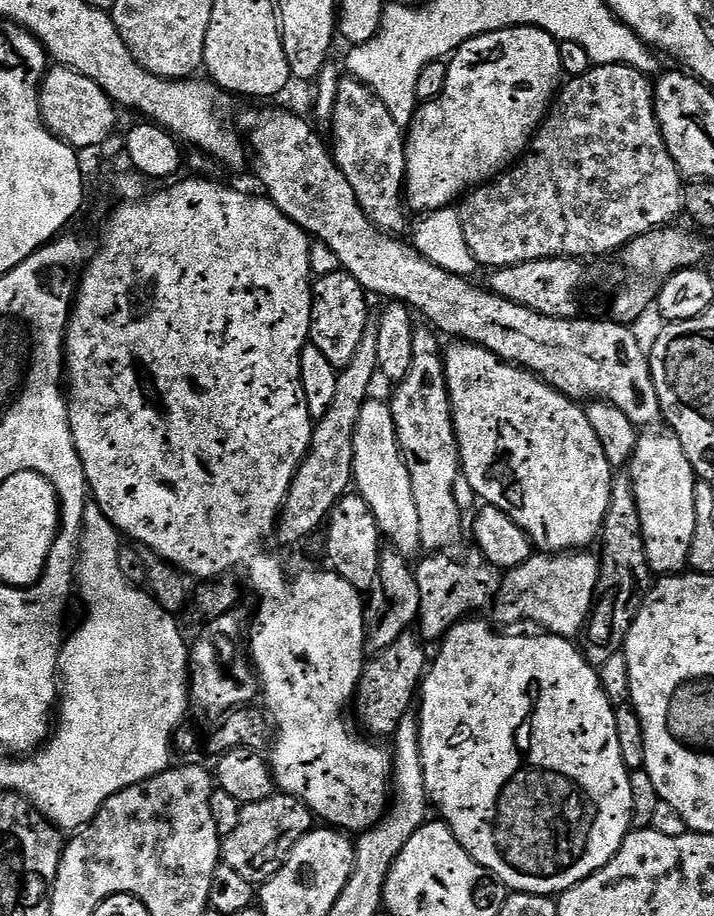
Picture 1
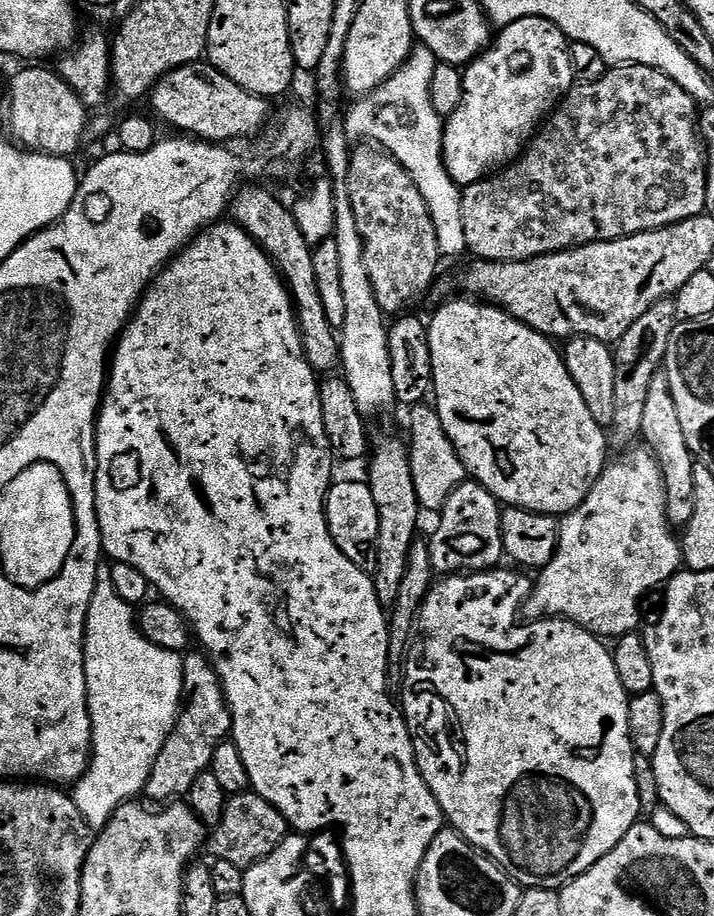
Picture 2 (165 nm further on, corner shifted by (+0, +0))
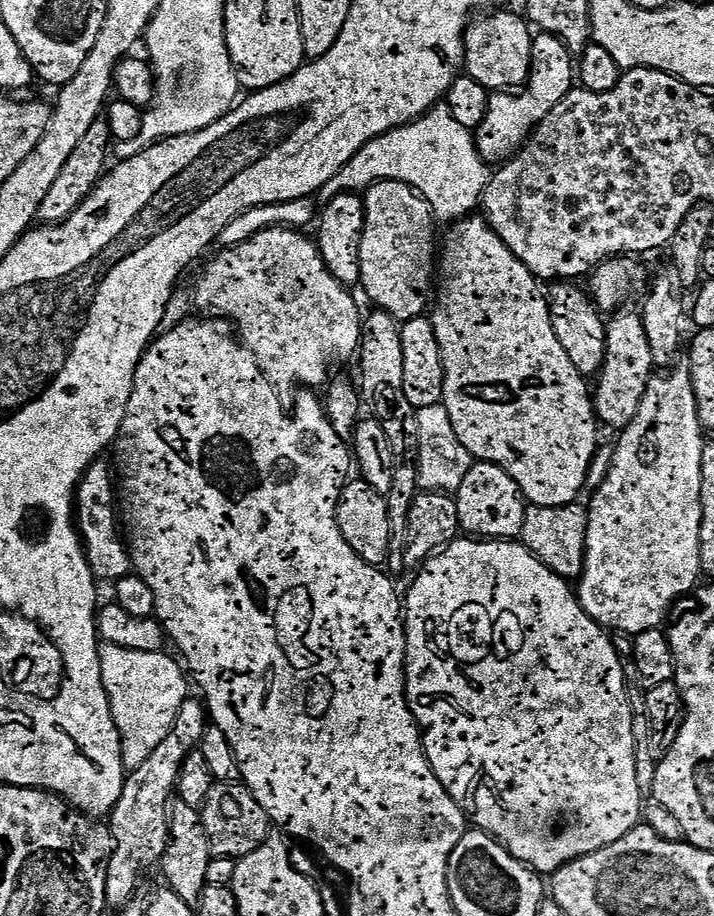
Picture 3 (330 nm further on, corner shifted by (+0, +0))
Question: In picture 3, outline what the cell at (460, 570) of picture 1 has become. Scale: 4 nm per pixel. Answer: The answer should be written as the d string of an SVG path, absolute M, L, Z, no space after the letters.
M473 463L470 474L454 493L461 533L485 540L516 540L522 534L526 501L518 482L497 464Z

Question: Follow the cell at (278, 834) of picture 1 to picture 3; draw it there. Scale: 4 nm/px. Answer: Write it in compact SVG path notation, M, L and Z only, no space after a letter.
M213 783L203 808L199 809L200 827L213 857L228 856L231 860L250 854L264 843L270 835L270 821L254 794L243 783Z

